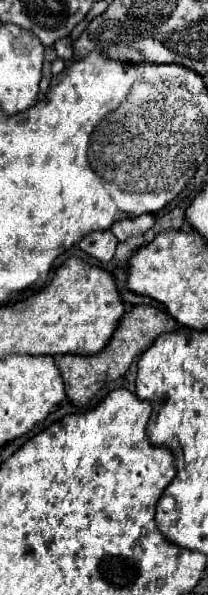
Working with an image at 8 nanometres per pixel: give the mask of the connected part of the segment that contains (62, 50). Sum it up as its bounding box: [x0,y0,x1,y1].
[54,37,74,61]

